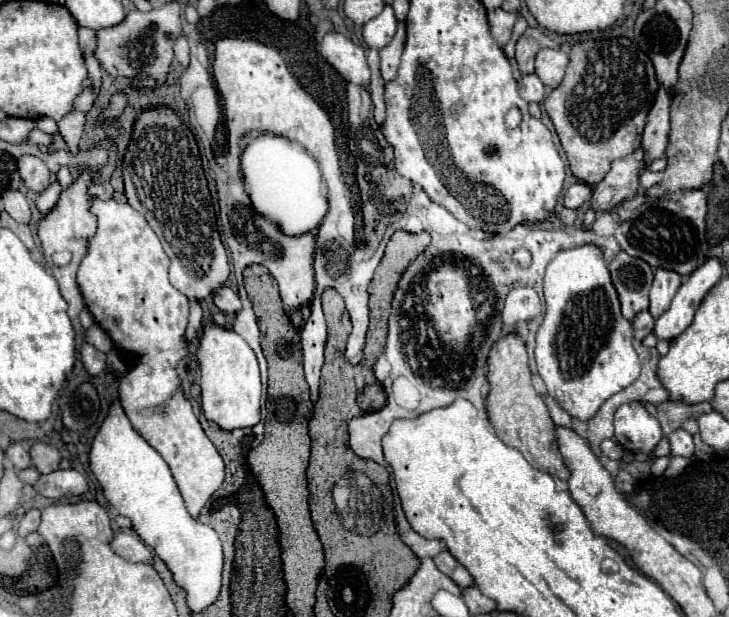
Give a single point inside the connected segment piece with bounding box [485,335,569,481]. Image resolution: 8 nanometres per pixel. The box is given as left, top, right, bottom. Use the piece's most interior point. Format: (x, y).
(520, 417)

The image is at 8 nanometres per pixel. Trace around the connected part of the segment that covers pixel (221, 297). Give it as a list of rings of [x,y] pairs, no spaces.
[[[221,287],[221,289],[215,293],[213,299],[215,299],[215,305],[217,305],[223,313],[227,313],[227,315],[235,315],[235,313],[239,311],[239,307],[241,307],[241,301],[239,301],[237,293],[231,291],[229,287]]]

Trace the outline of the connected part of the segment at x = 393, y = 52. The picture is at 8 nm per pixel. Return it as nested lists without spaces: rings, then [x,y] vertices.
[[[399,23],[393,41],[379,51],[381,53],[381,67],[379,69],[381,69],[381,77],[385,81],[391,81],[397,75],[399,59],[403,53],[403,43],[405,43],[405,23]]]

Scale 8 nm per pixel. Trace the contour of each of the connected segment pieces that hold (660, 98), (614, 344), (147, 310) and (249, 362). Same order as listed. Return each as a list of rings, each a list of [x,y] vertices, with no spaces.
[[[659,87],[655,105],[649,111],[647,127],[645,127],[643,139],[641,139],[645,169],[651,165],[653,159],[659,159],[665,155],[667,135],[669,135],[669,103],[671,101],[669,101],[667,91],[663,91],[663,87]]]
[[[595,245],[561,251],[545,273],[547,311],[537,331],[535,359],[549,395],[579,421],[589,421],[599,407],[641,373],[633,349],[631,321],[623,319],[611,275]]]
[[[95,199],[91,211],[97,215],[99,225],[97,233],[89,241],[87,255],[79,265],[77,285],[95,323],[111,337],[115,349],[127,361],[131,361],[129,371],[119,383],[119,401],[123,411],[127,413],[131,425],[141,433],[141,437],[167,461],[175,483],[185,499],[187,511],[197,517],[209,497],[221,487],[225,477],[225,463],[211,439],[205,435],[189,399],[183,397],[181,379],[175,371],[177,363],[187,355],[185,329],[189,319],[189,299],[169,283],[169,257],[163,251],[159,237],[139,211],[135,211],[129,203],[117,203],[115,199]]]
[[[207,323],[199,337],[197,359],[201,367],[199,385],[205,417],[227,431],[257,425],[261,421],[259,363],[253,349],[245,343],[245,339],[231,329]]]

